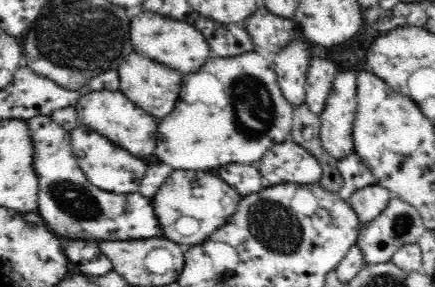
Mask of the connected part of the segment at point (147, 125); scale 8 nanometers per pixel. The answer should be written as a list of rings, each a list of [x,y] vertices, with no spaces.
[[[101,90],[82,95],[75,105],[80,123],[101,134],[117,146],[129,150],[133,156],[149,156],[157,144],[157,120],[137,108],[119,90]]]

